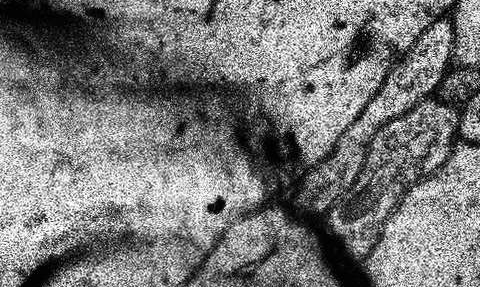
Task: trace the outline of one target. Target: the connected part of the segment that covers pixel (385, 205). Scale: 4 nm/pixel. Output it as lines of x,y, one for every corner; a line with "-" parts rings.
433,96
410,108
410,112
390,120
390,124
378,131
368,150
363,172
343,202
335,206
326,218
350,249
357,250
361,256
371,253
404,191
422,177
419,170
420,161
424,158
424,146
428,149
428,158
432,164
444,162
452,154
460,123
460,110
453,103

